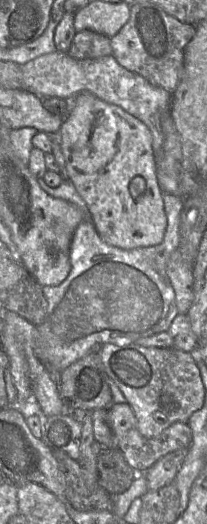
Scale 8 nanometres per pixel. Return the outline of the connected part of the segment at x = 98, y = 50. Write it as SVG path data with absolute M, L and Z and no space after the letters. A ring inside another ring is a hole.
M91 30L77 32L68 51L76 60L95 59L113 55L111 39Z

